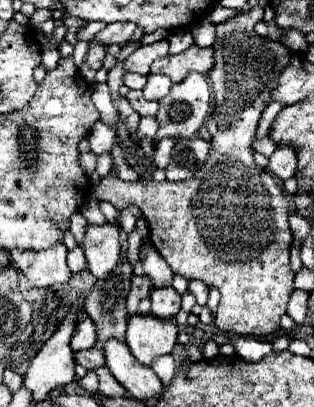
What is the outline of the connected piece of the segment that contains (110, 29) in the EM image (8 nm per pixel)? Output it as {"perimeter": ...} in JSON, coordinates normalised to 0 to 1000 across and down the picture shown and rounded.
{"perimeter":[[[344,57],[338,71],[325,71],[293,101],[283,115],[299,115],[299,106],[312,111],[395,111],[420,96],[433,61],[427,57]]]}

